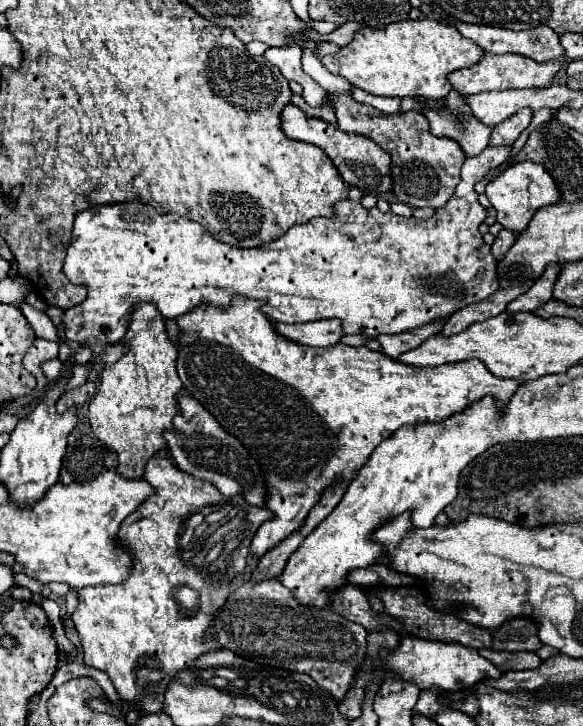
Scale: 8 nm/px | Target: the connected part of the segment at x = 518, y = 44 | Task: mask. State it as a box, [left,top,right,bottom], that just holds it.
[455,21,563,63]

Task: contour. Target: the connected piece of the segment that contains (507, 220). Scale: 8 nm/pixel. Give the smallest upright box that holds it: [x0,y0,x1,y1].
[485,161,559,233]

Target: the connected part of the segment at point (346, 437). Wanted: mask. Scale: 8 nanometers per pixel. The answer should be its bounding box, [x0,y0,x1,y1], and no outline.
[177,297,521,557]

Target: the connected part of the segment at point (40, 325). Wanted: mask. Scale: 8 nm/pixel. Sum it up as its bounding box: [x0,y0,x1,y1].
[17,301,59,343]

